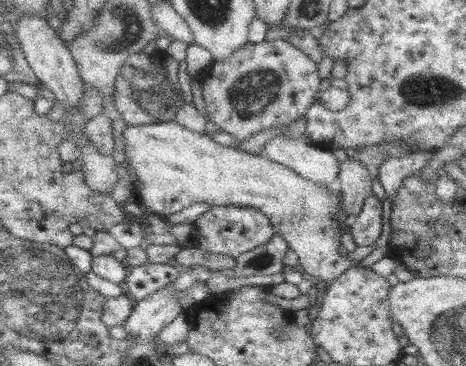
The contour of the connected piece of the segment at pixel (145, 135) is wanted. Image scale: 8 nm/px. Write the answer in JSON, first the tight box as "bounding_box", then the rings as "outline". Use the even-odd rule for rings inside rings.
{"bounding_box":[123,120,354,287],"outline":[[[175,120],[127,126],[123,133],[123,140],[127,161],[129,161],[131,172],[136,176],[136,190],[148,212],[165,218],[173,213],[184,211],[195,203],[254,207],[271,218],[272,225],[298,255],[298,268],[305,276],[312,279],[316,286],[327,287],[354,265],[354,260],[347,260],[338,251],[340,235],[344,233],[342,228],[348,227],[351,220],[343,215],[341,192],[337,185],[333,187],[318,185],[315,181],[302,177],[294,169],[268,156],[264,158],[258,154],[238,150],[237,147],[220,145],[212,141],[206,133],[194,132]]]}

